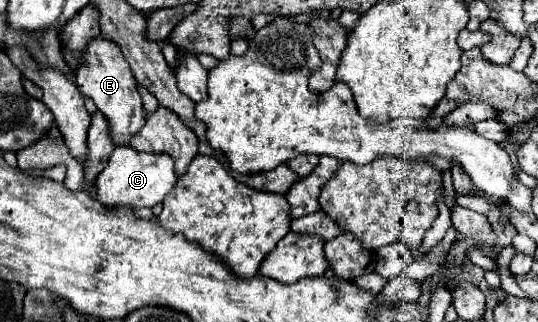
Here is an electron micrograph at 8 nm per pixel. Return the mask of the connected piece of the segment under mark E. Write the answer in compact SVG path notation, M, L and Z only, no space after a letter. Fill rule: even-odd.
M94 38L88 46L84 56L84 64L76 70L74 82L78 84L80 92L86 98L92 98L98 112L102 112L104 118L108 118L108 132L112 132L112 144L114 146L128 146L132 136L144 126L146 112L142 108L142 98L136 90L136 80L132 76L132 70L128 68L128 62L124 60L120 48L104 38Z

